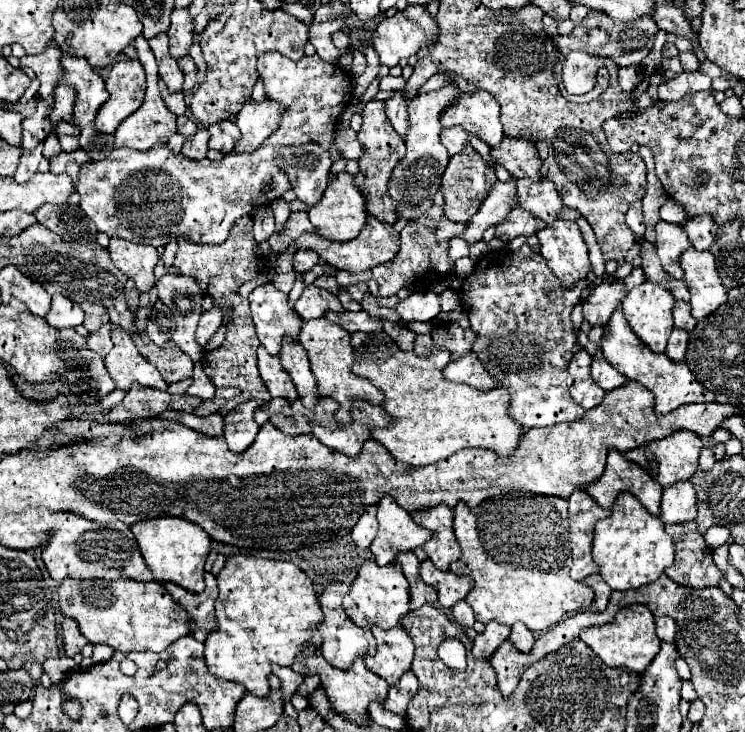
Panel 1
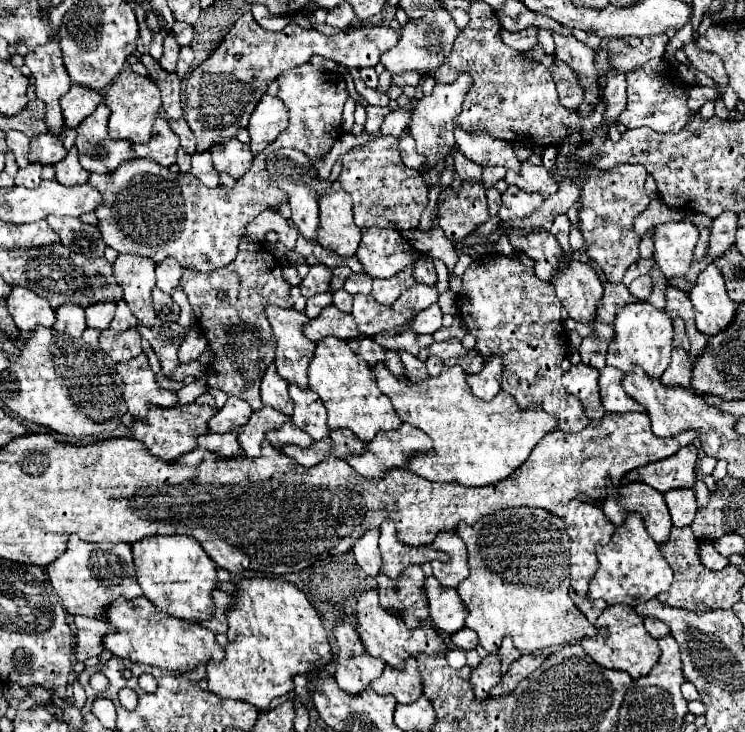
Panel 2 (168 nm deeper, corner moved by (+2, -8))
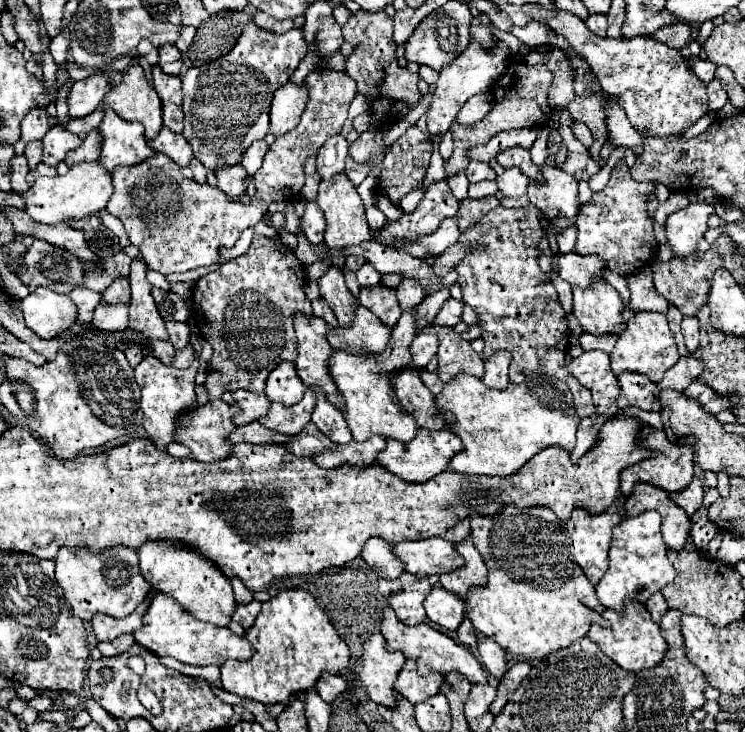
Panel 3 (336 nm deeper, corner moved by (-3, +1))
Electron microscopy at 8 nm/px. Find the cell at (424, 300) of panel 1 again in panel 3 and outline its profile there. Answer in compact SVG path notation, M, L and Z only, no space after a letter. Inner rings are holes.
M453 298L445 300L439 314L435 316L433 324L443 324L443 326L455 326L459 320L461 320L461 308L463 308L463 302L457 302Z

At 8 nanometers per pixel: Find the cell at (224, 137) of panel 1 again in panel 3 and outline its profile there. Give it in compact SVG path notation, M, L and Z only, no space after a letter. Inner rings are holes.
M259 140L259 142L251 144L251 146L247 148L247 152L243 152L243 160L241 160L239 164L247 170L249 176L253 176L253 174L259 170L261 160L263 160L263 156L265 156L267 150L269 150L269 144L265 144L263 140Z

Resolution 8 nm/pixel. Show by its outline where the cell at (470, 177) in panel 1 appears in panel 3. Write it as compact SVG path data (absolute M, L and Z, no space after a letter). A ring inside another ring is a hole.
M485 196L485 198L465 198L459 202L459 212L457 212L457 224L459 232L465 232L467 228L473 228L489 210L499 206L499 200L495 196Z

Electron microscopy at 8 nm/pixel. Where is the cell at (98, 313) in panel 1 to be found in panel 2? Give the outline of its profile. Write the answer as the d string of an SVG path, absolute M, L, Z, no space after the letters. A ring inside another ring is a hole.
M98 301L90 307L86 307L86 321L88 321L88 327L92 329L106 329L110 327L112 323L112 317L114 317L114 309L116 309L116 303L114 301Z

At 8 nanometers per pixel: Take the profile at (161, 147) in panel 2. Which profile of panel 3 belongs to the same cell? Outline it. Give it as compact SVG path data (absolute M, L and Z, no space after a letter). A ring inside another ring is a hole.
M167 126L161 128L159 136L155 140L149 140L149 146L157 152L163 152L167 154L175 164L179 166L187 166L193 152L191 152L191 146L187 144L187 140L177 134L177 132L171 132Z

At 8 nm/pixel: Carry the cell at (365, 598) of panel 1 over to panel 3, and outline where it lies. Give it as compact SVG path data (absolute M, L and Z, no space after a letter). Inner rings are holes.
M385 606L383 608L383 618L381 618L381 634L385 638L387 648L391 648L391 652L403 652L405 658L411 658L417 662L417 672L419 674L429 674L429 672L459 672L463 676L469 678L469 682L487 682L487 672L483 670L483 666L477 662L477 658L463 648L461 644L457 644L455 640L451 640L449 636L441 634L439 630L431 628L429 624L421 622L415 626L403 626L403 622L395 616L395 612Z

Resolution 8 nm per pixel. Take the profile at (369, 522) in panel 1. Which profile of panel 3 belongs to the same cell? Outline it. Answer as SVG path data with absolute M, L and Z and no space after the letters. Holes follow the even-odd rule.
M379 538L367 540L361 556L379 578L393 580L403 572L403 562L399 562L399 558L391 554L391 544L387 544L385 540L379 540Z

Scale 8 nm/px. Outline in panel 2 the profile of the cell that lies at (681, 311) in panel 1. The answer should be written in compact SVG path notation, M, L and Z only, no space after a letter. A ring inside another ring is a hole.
M676 319L674 321L674 347L682 347L684 351L690 349L690 339L684 331L684 325L682 325L682 319Z

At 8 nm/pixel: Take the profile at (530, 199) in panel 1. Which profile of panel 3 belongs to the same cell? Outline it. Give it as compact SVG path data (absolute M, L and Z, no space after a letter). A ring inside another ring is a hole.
M509 168L501 176L497 176L497 186L505 196L521 198L529 190L529 180L527 180L527 176L523 176L523 172L519 168Z

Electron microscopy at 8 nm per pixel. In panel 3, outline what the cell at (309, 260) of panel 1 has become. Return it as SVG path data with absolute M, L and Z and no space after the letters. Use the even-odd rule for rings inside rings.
M329 266L327 272L321 274L317 284L319 284L319 290L321 290L321 298L335 312L339 324L351 324L353 318L355 318L353 308L357 306L359 300L353 298L351 292L347 290L341 268L339 266Z

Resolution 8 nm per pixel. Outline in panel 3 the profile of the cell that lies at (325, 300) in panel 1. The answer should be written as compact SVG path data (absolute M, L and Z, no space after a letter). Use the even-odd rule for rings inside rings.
M357 304L355 320L349 326L337 326L327 332L327 340L335 350L381 354L391 336L391 328L381 324L371 310Z

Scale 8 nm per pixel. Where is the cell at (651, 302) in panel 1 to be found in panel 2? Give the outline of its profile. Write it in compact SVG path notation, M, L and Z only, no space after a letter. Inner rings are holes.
M640 301L640 303L626 305L618 313L614 325L616 325L616 331L614 331L614 339L606 355L606 365L616 367L624 373L632 373L632 367L638 365L650 379L660 379L660 375L670 365L672 319L664 311L652 307L650 303Z

